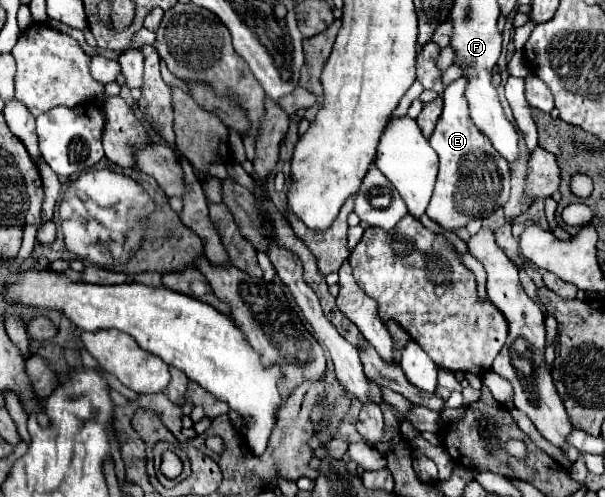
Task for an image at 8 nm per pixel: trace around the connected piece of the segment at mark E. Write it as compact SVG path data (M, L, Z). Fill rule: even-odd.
M458 79L444 91L444 111L430 137L430 145L440 157L440 173L426 215L440 223L444 229L458 229L464 227L470 219L484 219L492 215L508 201L510 193L510 169L506 161L502 161L498 151L492 147L492 143L470 121L464 89L466 81ZM458 199L462 201L460 205ZM486 201L490 203L486 205Z

